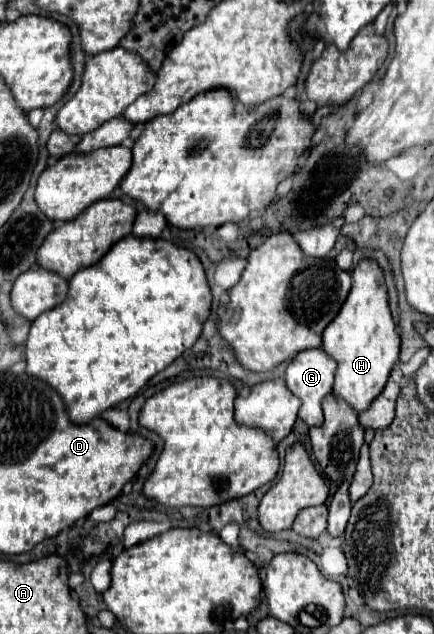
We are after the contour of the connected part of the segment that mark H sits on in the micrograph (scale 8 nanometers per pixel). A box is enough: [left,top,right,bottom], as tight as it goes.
[323,258,399,412]

